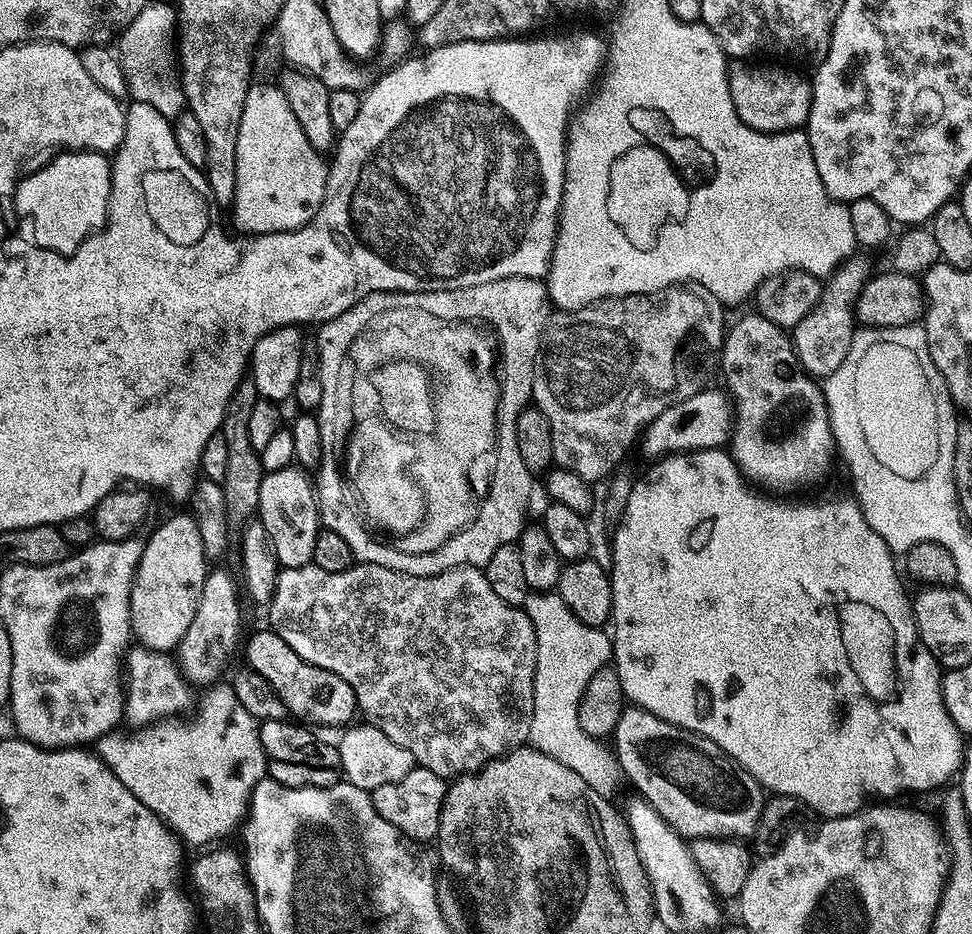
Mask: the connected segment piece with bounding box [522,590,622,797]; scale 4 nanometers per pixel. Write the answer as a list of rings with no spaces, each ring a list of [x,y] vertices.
[[[529,591],[528,597],[522,605],[524,612],[532,620],[534,634],[536,635],[536,673],[534,674],[534,714],[530,722],[530,734],[528,735],[531,747],[536,748],[542,754],[562,762],[562,766],[570,766],[574,774],[582,778],[598,794],[611,797],[612,791],[622,784],[620,764],[616,761],[613,749],[607,748],[607,743],[595,740],[590,734],[578,726],[578,702],[582,698],[582,690],[586,690],[586,682],[594,678],[598,670],[602,670],[612,660],[612,642],[609,633],[604,628],[586,626],[562,602],[562,598],[555,591],[540,592]]]

